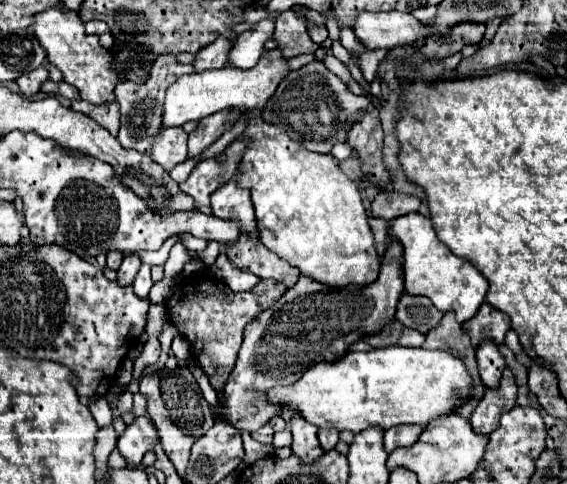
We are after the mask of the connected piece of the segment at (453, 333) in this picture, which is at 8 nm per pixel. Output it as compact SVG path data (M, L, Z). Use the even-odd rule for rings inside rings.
M448 311L444 313L440 325L436 329L432 329L426 335L426 341L422 345L424 349L444 349L448 353L452 353L454 357L460 357L468 369L468 373L472 373L472 401L460 405L460 409L456 409L458 415L462 415L464 419L470 419L472 411L476 409L476 405L480 403L480 397L484 395L484 385L480 381L478 369L476 369L476 357L474 357L474 347L468 341L468 335L462 331L460 323L454 319L454 313Z

